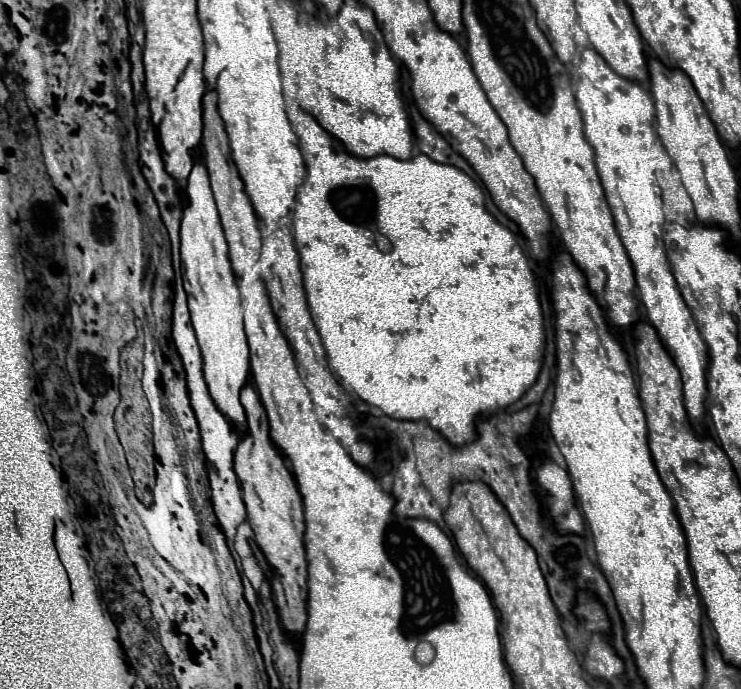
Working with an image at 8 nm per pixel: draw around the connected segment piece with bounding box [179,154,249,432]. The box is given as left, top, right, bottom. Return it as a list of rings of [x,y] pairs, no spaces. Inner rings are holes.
[[[193,154],[195,164],[187,178],[183,190],[187,206],[181,218],[181,272],[183,288],[187,294],[187,304],[191,312],[191,324],[195,328],[201,356],[203,356],[203,376],[209,392],[221,410],[241,432],[245,432],[245,410],[239,402],[239,390],[249,380],[249,346],[243,330],[243,308],[239,300],[239,288],[231,262],[227,256],[227,242],[219,222],[217,206],[209,186],[207,168],[201,156]]]

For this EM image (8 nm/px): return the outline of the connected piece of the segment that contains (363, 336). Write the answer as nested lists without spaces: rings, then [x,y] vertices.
[[[289,106],[287,116],[299,138],[299,148],[307,168],[307,176],[295,194],[293,236],[295,248],[301,256],[301,272],[311,318],[321,334],[329,368],[335,376],[339,376],[341,384],[355,390],[367,404],[381,408],[387,416],[397,420],[427,420],[451,444],[465,444],[465,440],[473,440],[473,420],[477,420],[477,416],[485,416],[485,412],[497,412],[499,408],[519,400],[521,394],[525,394],[537,380],[543,362],[545,334],[541,304],[535,288],[535,276],[517,238],[485,210],[481,188],[463,170],[433,162],[425,154],[409,160],[397,160],[387,154],[359,158],[349,154],[343,144],[303,108]]]

